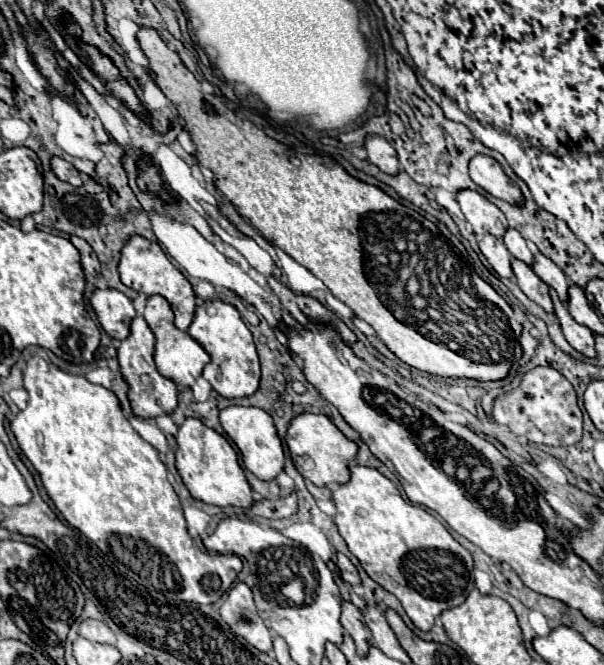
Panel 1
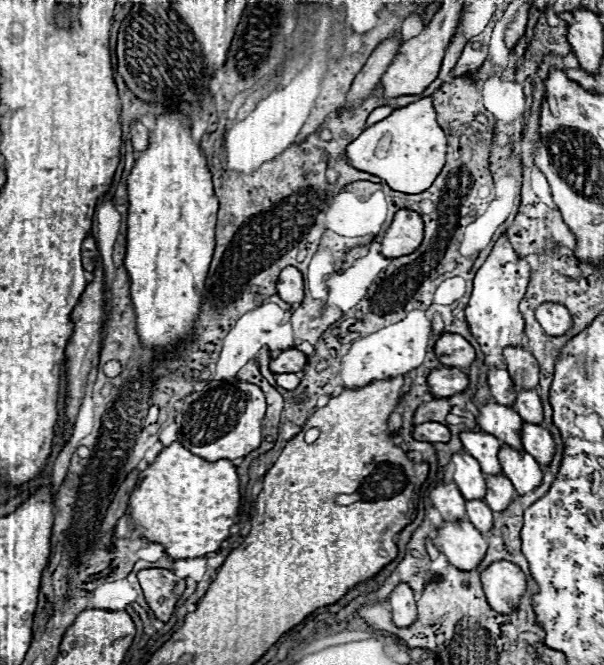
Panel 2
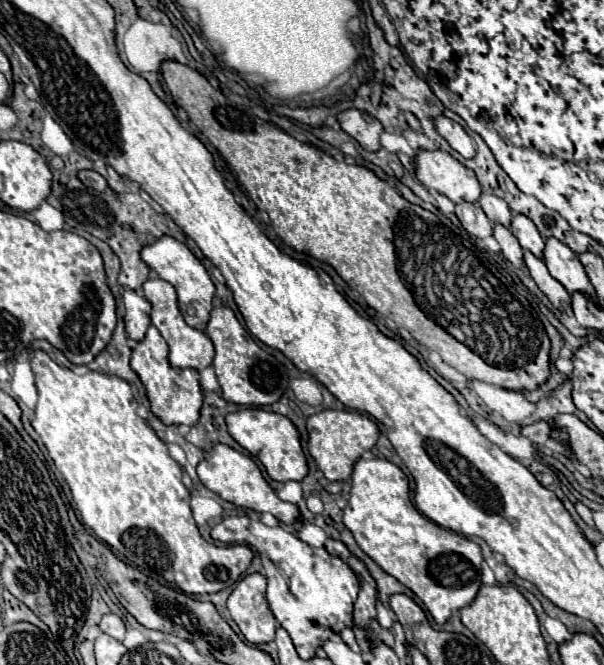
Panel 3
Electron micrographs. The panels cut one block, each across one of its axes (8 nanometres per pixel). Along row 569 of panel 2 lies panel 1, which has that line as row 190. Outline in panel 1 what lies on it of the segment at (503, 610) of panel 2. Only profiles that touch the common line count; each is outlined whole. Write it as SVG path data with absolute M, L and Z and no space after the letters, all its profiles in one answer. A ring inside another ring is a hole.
M476 154L468 164L468 172L474 184L484 188L488 194L502 198L506 202L512 202L512 204L522 202L520 188L504 174L502 166L492 156Z

